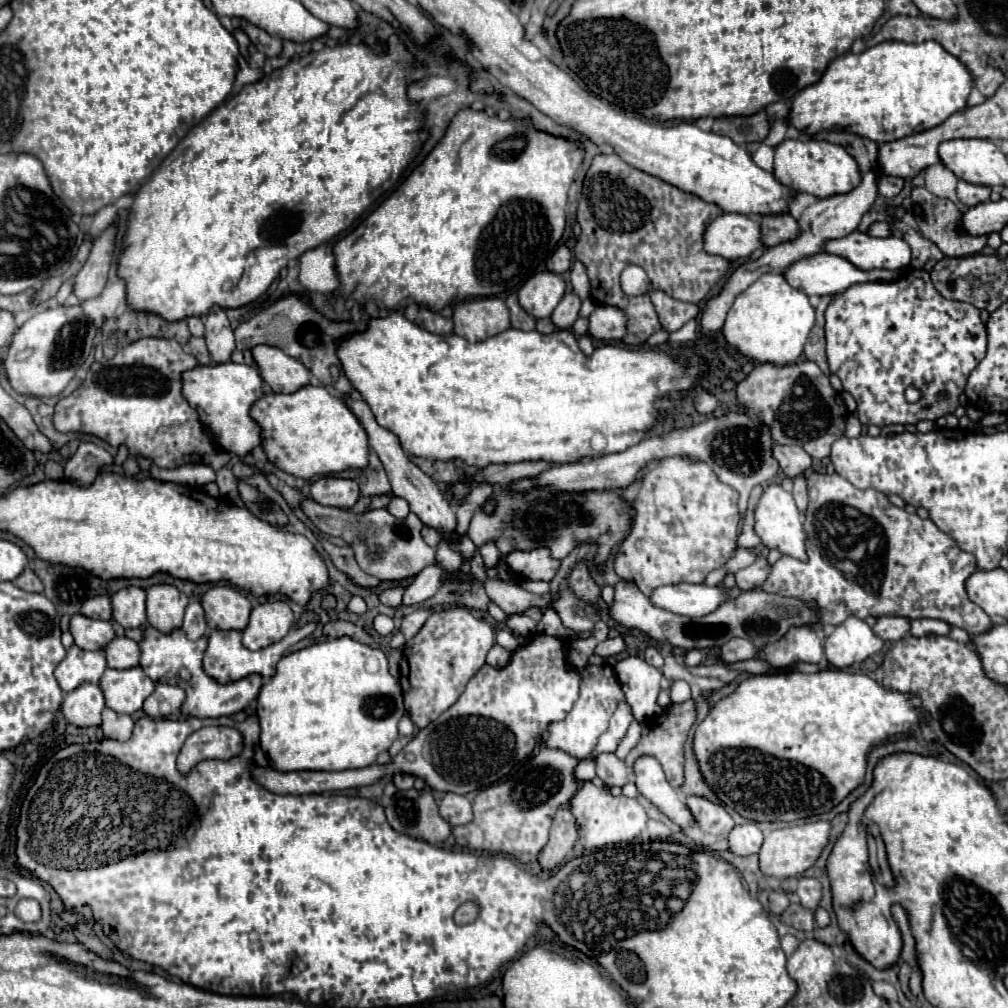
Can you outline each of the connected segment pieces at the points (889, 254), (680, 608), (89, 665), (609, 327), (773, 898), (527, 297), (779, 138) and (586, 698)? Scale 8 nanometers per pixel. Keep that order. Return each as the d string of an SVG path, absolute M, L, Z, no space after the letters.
M858 230L848 234L848 238L828 242L826 252L856 262L860 270L908 268L912 254L910 246L902 238L872 238Z
M680 584L680 586L660 586L650 596L652 604L672 610L684 616L706 616L718 610L726 602L724 586L704 586L704 584Z
M72 646L66 658L56 666L56 680L64 692L74 690L82 682L98 682L106 670L104 652L88 652Z
M596 306L590 316L590 336L600 342L622 340L626 334L626 312L616 306Z
M774 890L774 892L770 892L770 896L768 896L768 900L770 900L770 912L772 914L782 914L786 908L788 908L788 904L790 904L790 900L788 900L788 896L784 894L784 892L780 892L780 890Z
M538 272L534 274L518 292L520 306L528 310L534 318L548 318L558 302L562 300L566 290L566 282L560 274L554 272Z
M787 118L775 121L771 126L768 136L765 138L764 143L768 146L776 147L785 139L787 128Z
M610 664L586 666L586 668L582 668L580 674L582 674L580 698L574 702L572 710L568 712L568 716L562 722L552 722L548 726L548 730L542 734L542 742L548 748L558 748L574 758L586 758L594 750L600 734L604 734L608 730L608 720L612 718L618 702L624 700L624 692L622 692L616 672Z

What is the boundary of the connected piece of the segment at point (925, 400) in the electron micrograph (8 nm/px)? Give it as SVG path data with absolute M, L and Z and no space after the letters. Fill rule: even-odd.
M908 270L900 280L896 282L864 282L850 286L844 294L836 294L826 310L826 354L828 354L828 366L830 372L836 374L842 380L844 390L848 390L858 408L858 420L864 426L890 426L890 424L918 424L920 420L938 420L946 414L954 414L958 408L960 394L964 392L966 380L970 372L978 366L978 362L986 356L986 326L980 320L980 310L968 302L958 302L958 300L946 300L940 296L940 292L932 286L930 274L926 270ZM908 386L914 386L922 393L922 398L916 404L908 404L905 398L905 391Z

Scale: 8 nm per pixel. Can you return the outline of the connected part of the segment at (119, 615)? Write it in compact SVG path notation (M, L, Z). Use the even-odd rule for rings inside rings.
M136 586L118 590L112 596L112 618L122 628L140 628L146 624L146 592Z

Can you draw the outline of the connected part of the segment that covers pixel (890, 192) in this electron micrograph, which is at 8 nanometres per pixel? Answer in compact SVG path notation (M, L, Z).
M882 176L878 180L878 188L880 188L880 194L884 198L894 198L904 188L904 180L902 178L894 178L894 176Z

